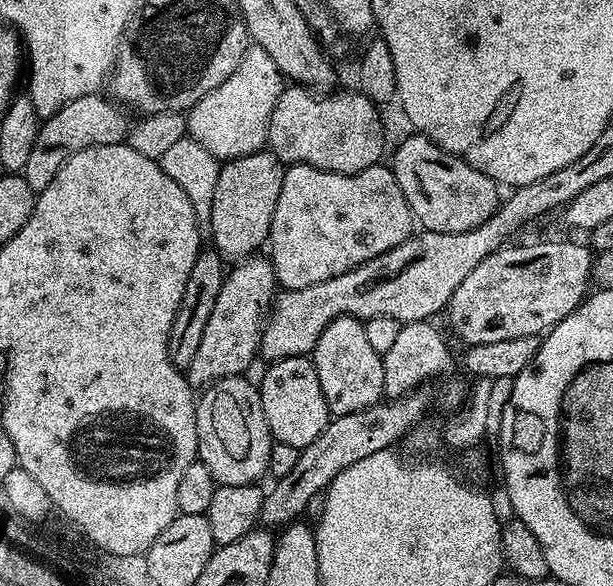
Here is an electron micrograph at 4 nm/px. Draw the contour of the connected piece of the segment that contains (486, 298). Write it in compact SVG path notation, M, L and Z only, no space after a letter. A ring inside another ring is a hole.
M548 240L545 244L520 244L517 248L505 246L482 258L470 274L466 274L462 286L454 290L446 309L446 317L452 328L465 340L465 345L502 342L505 338L540 336L547 333L562 318L566 318L589 295L592 280L593 253L580 244L568 240Z

